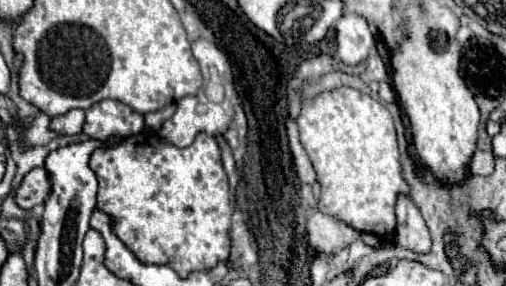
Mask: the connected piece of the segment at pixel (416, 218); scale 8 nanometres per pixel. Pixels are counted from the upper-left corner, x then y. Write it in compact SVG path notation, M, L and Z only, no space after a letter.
M401 196L397 200L395 212L397 212L395 242L411 252L419 252L419 254L431 252L429 230L425 226L425 220L419 208L413 204L413 200L409 196Z

